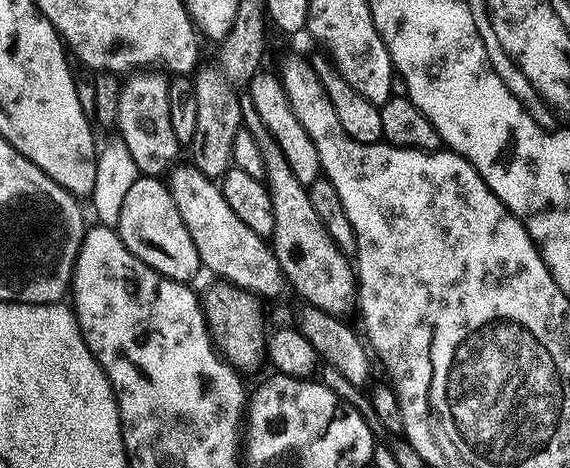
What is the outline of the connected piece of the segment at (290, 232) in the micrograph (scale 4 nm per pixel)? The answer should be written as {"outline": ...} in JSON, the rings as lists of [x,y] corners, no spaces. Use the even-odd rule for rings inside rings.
{"outline":[[[248,96],[241,100],[241,117],[243,126],[254,137],[255,144],[262,156],[264,181],[269,187],[271,208],[275,212],[275,228],[271,239],[271,249],[279,260],[284,281],[293,285],[293,290],[314,310],[322,310],[335,317],[344,319],[345,314],[354,313],[358,305],[357,272],[350,255],[340,250],[331,240],[327,228],[323,228],[323,220],[319,220],[319,212],[311,205],[308,189],[295,180],[295,172],[291,172],[291,164],[283,156],[279,144],[275,144],[275,136],[267,132],[259,112],[255,112],[255,104],[251,104]]]}

